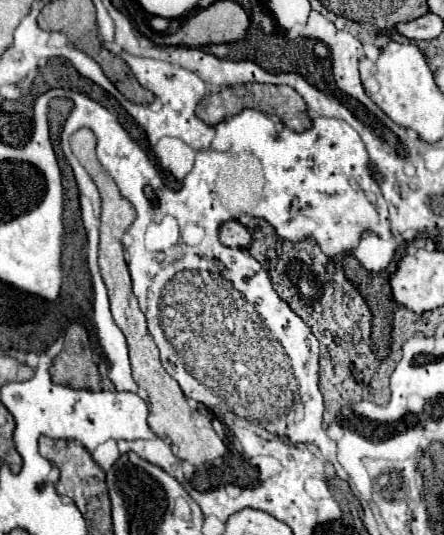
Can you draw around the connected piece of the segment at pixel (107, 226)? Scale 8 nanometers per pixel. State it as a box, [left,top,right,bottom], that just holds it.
[71,127,225,465]

